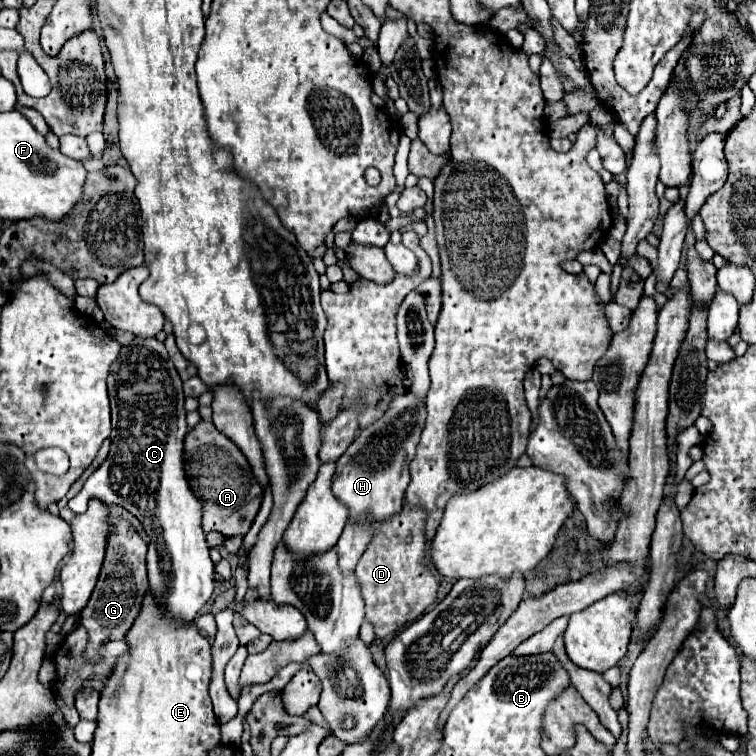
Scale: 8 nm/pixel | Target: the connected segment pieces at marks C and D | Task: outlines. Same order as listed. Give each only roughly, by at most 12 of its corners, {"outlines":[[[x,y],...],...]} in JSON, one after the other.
{"outlines":[[[165,344],[111,364],[111,450],[69,500],[149,536],[151,596],[191,624],[213,598]],[[405,504],[355,576],[379,640],[437,604],[423,512]]]}

